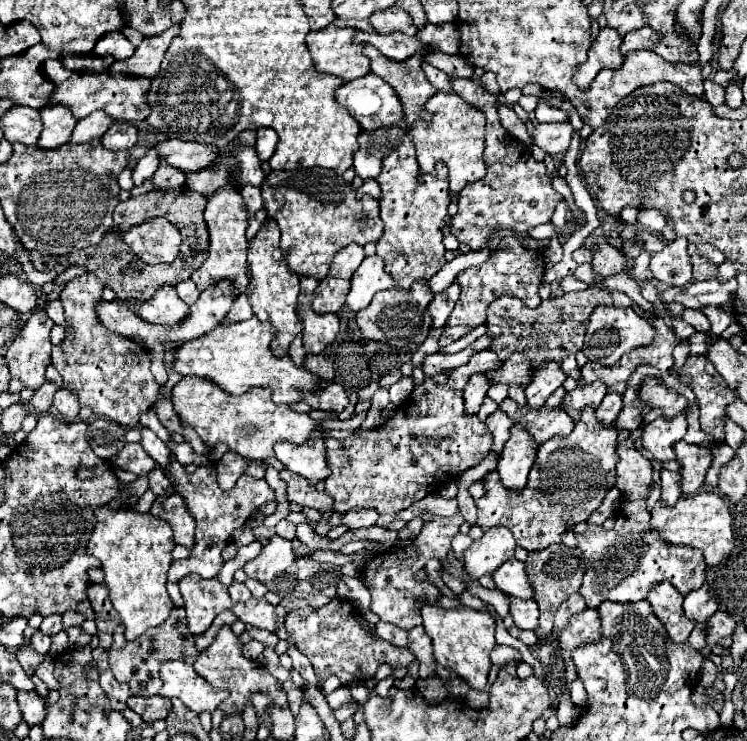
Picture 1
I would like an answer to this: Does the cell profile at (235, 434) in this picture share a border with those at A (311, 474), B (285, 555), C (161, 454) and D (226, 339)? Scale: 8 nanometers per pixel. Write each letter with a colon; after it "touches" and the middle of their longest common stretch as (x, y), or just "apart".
A: touches (290, 443)
B: apart
C: apart
D: touches (241, 393)

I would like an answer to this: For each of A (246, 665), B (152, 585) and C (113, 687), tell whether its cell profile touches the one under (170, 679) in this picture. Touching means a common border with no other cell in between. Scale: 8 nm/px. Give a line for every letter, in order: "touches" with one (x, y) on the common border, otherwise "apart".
A: touches (210, 684)
B: apart
C: apart

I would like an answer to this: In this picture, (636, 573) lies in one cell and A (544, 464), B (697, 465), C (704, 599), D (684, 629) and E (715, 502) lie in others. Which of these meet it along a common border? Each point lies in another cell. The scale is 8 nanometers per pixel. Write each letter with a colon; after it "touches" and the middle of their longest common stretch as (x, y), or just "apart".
A: touches (616, 465)
B: apart
C: touches (695, 589)
D: touches (670, 583)
E: touches (676, 544)

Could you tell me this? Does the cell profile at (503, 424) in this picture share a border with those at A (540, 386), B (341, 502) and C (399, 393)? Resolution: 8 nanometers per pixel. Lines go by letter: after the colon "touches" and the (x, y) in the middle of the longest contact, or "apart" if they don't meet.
A: apart
B: touches (490, 433)
C: apart

